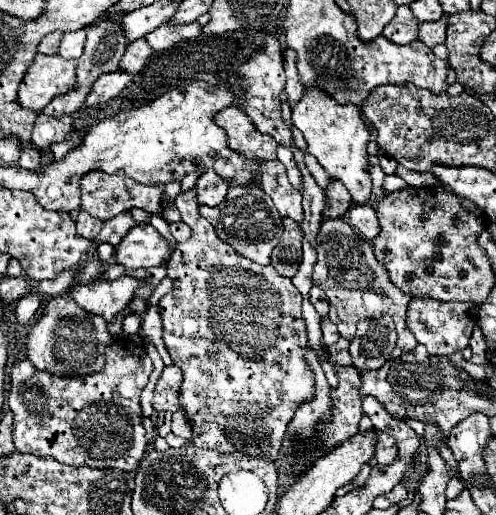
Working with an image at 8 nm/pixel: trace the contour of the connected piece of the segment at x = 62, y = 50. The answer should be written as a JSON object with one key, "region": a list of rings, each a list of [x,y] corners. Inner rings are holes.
{"region":[[[85,30],[65,32],[57,48],[57,56],[67,58],[67,60],[77,60],[83,52],[83,44],[85,44]]]}

